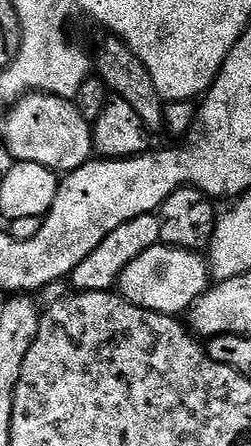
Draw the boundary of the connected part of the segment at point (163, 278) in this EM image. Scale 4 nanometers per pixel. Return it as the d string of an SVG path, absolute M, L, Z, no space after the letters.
M158 245L139 253L127 269L123 269L119 294L125 302L155 313L180 316L188 312L195 300L211 286L211 268L204 254L178 247Z

